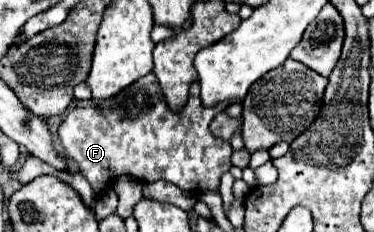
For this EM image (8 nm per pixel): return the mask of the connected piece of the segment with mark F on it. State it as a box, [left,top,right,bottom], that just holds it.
[59,73,231,195]

